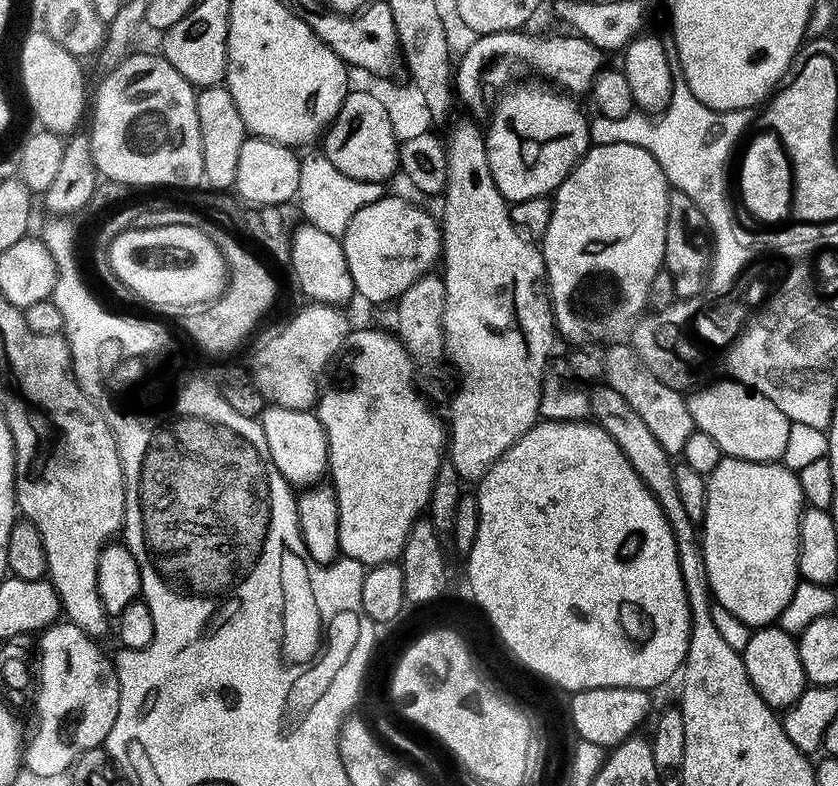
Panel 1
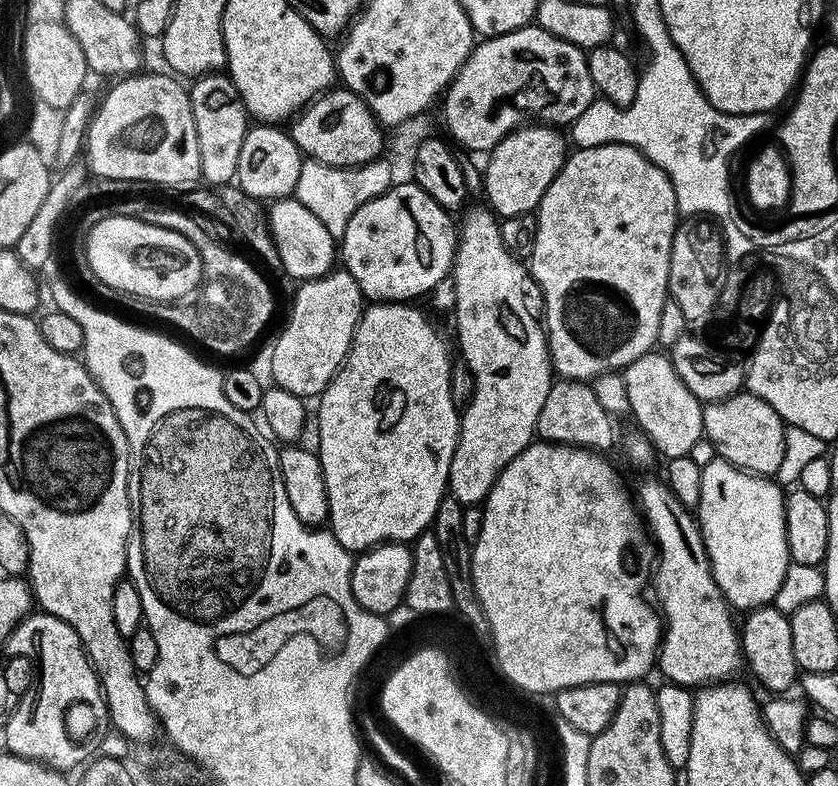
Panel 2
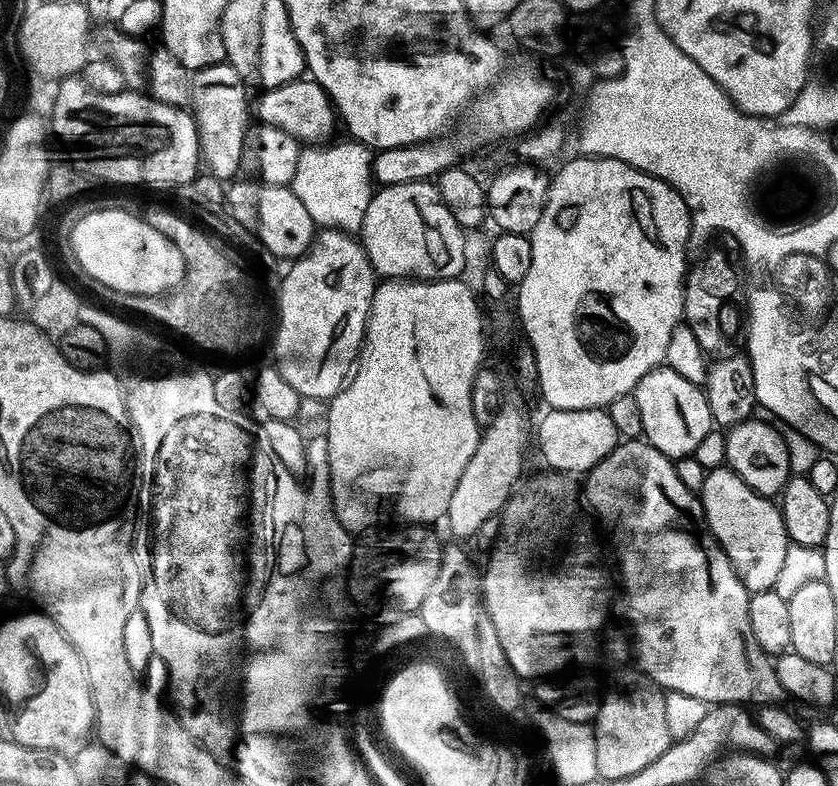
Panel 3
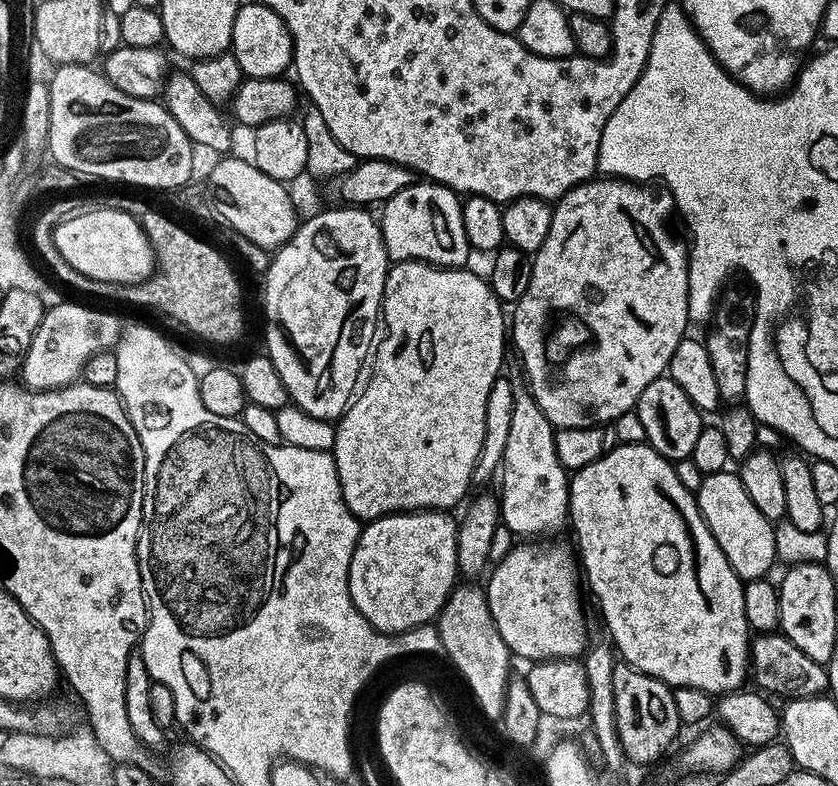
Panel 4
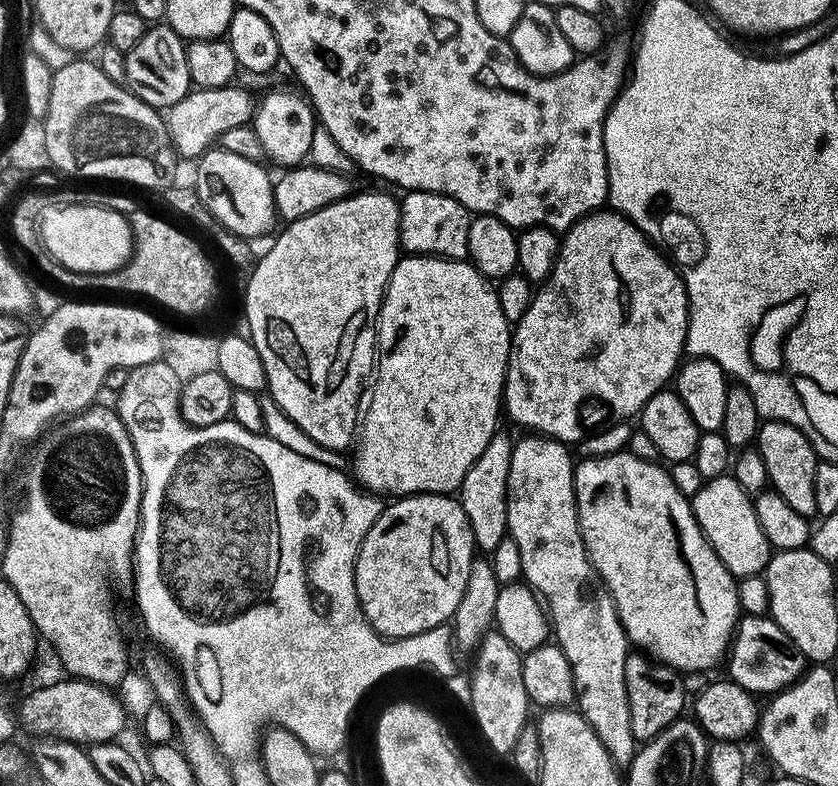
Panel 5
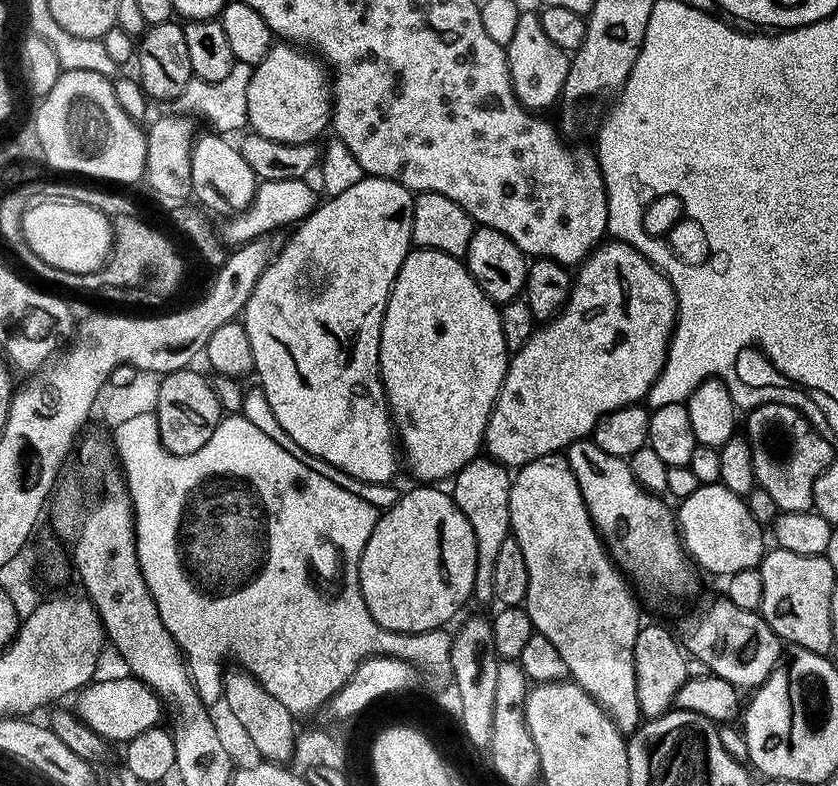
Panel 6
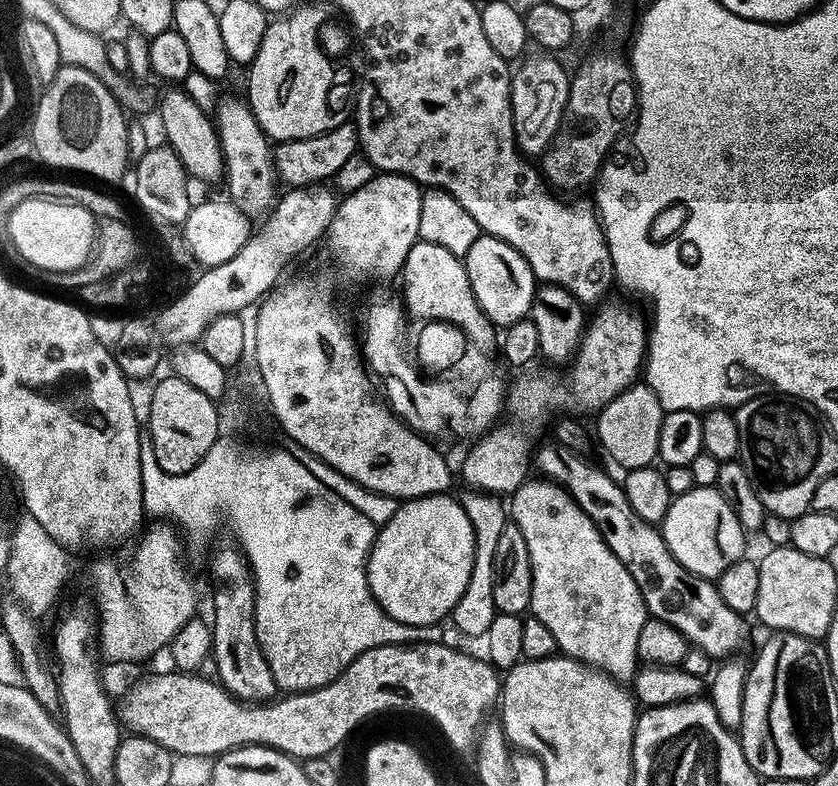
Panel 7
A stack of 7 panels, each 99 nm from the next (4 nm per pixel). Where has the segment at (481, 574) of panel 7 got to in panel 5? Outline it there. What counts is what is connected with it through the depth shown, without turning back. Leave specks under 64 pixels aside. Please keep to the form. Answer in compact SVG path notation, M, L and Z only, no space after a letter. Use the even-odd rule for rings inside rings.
M498 430L487 443L481 457L466 472L466 477L458 489L458 499L463 510L466 511L470 531L476 539L477 549L484 554L491 554L498 544L508 536L507 480L514 445L513 439L509 438L504 430Z

